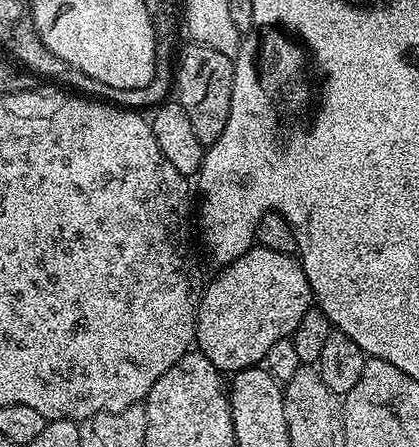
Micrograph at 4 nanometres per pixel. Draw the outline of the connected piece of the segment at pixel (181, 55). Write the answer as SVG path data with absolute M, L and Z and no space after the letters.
M187 41L184 47L182 44L178 48L173 91L181 109L185 109L185 114L189 116L193 133L197 133L197 141L205 145L217 141L221 137L221 129L225 129L225 121L229 121L234 76L235 60L232 56L217 53L217 49L209 49L209 45L201 45L194 41Z

